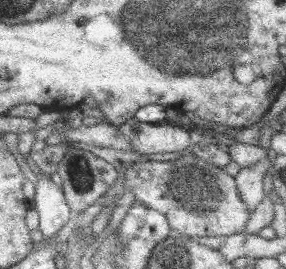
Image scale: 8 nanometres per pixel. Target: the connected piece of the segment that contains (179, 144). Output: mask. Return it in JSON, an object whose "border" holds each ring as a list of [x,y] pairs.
{"border":[[[136,117],[128,120],[121,128],[134,142],[135,151],[144,155],[172,151],[184,153],[194,145],[191,128],[176,123],[146,123]]]}

